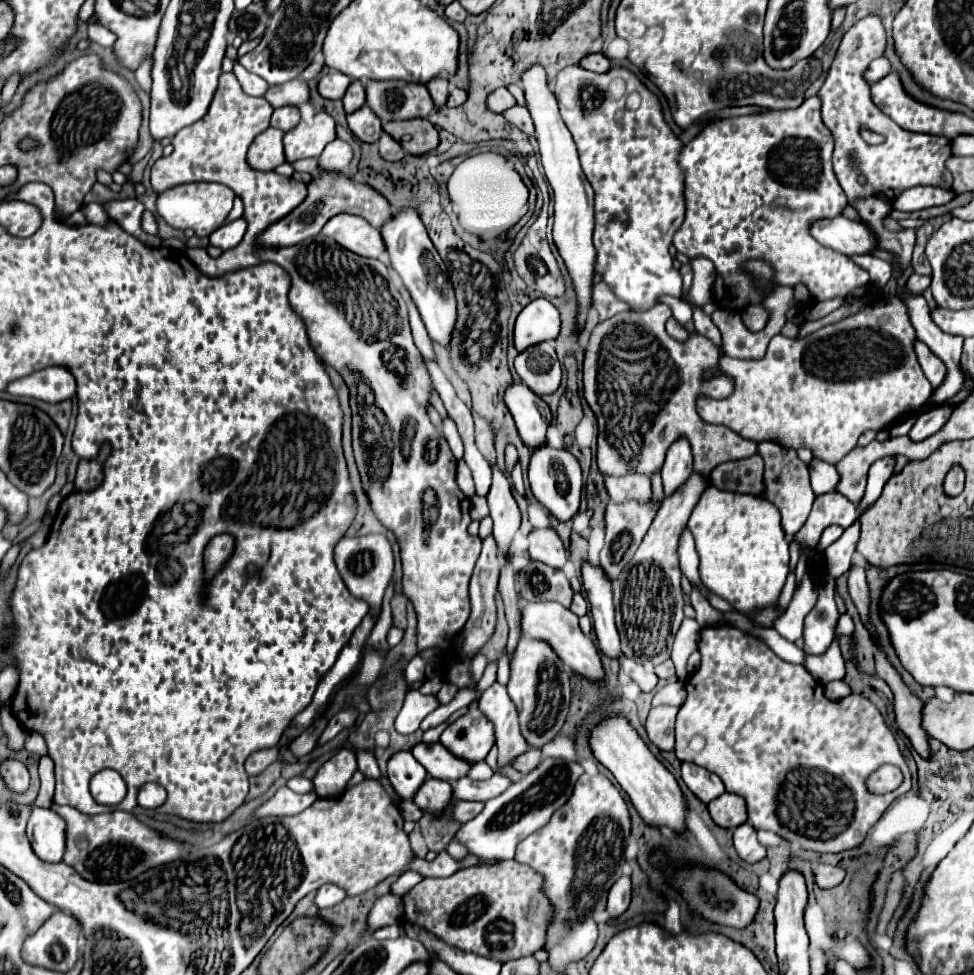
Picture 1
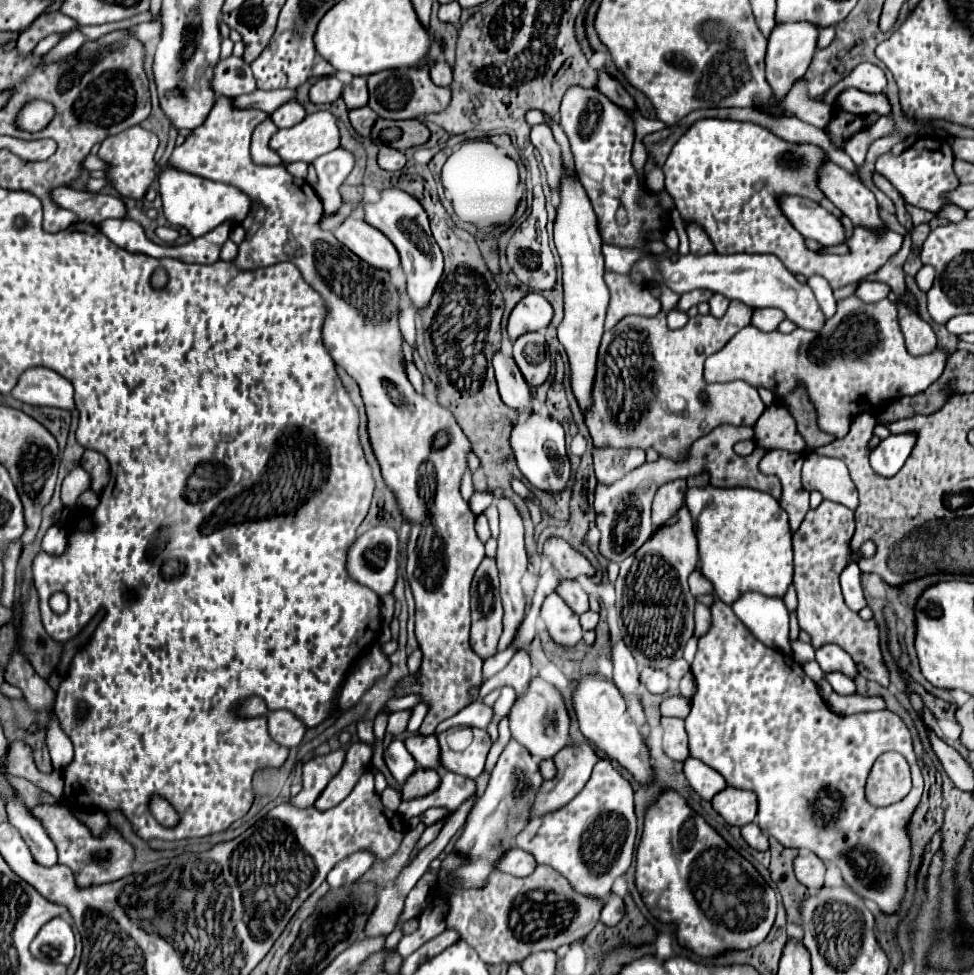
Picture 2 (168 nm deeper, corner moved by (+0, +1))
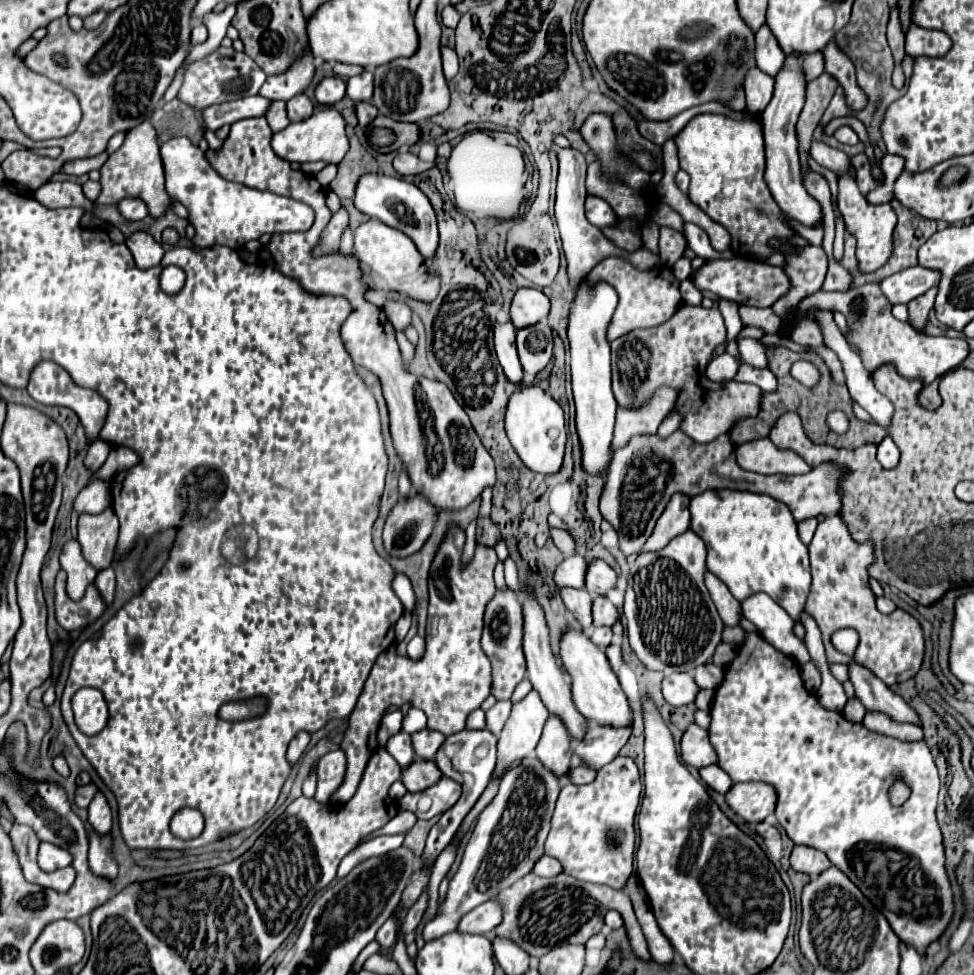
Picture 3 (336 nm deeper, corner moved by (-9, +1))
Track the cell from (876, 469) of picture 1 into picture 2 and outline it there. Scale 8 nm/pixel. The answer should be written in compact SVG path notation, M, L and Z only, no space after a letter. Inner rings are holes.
M913 433L889 435L887 439L879 441L879 445L871 449L871 457L869 457L873 471L883 477L893 477L907 461L913 445L915 445Z

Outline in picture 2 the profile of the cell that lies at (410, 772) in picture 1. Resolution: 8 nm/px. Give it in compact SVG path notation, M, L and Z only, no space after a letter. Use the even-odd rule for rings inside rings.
M395 739L395 741L391 741L387 745L387 749L385 749L385 763L387 763L389 771L393 773L393 777L401 785L417 769L417 763L415 763L413 755L407 751L407 747L405 747L405 743L401 739Z

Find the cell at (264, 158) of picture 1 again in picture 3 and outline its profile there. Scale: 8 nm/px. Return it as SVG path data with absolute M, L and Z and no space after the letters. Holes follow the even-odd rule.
M274 101L274 105L270 105L270 113L266 113L268 125L272 129L272 133L278 133L280 129L288 127L290 119L286 117L286 103L284 101Z

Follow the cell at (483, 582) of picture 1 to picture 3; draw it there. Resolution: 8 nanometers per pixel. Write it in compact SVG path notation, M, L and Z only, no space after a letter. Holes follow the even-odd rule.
M510 587L496 589L496 595L486 605L484 611L484 633L482 633L482 649L492 661L492 695L496 699L510 699L514 687L524 679L526 661L520 639L522 639L522 607L518 603L518 595Z

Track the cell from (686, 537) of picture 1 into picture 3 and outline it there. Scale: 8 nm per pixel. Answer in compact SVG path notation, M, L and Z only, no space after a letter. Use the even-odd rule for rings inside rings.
M746 631L744 633L744 639L738 647L738 653L736 657L732 659L732 663L724 669L724 679L722 683L716 687L714 691L714 703L712 703L712 709L710 709L710 715L712 715L712 721L710 721L710 727L708 727L708 735L710 735L710 745L714 747L716 755L718 755L718 767L722 767L732 783L744 783L744 781L762 781L762 783L768 783L776 789L776 795L778 795L778 803L776 803L776 819L778 823L784 827L786 835L796 843L796 845L806 845L806 847L814 847L814 849L822 849L826 853L826 857L832 861L834 867L838 867L878 909L880 913L884 913L884 917L888 919L890 927L894 929L894 933L914 945L918 949L918 953L926 953L926 947L936 941L940 937L940 933L944 931L944 927L948 925L950 917L952 917L952 911L954 911L954 895L950 891L950 883L946 879L946 873L944 873L944 845L942 845L942 833L938 829L938 823L936 823L936 797L938 797L938 789L940 789L940 781L938 781L938 771L936 771L936 765L934 765L934 759L930 755L930 749L926 745L924 739L920 741L900 741L896 737L888 737L888 735L882 735L882 733L876 733L876 731L868 731L862 723L852 723L848 721L842 713L838 711L828 711L824 709L816 695L810 693L804 683L802 683L802 677L800 677L800 669L798 665L782 655L780 651L776 651L768 641L764 641L758 633L754 631ZM894 773L900 773L904 777L904 781L910 785L912 789L912 795L908 799L908 803L904 803L902 807L894 807L890 805L888 801L888 787L892 783L892 775Z

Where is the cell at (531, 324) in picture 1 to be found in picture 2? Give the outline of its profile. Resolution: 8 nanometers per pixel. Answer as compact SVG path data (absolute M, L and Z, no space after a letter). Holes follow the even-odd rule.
M529 293L511 311L507 321L507 333L511 339L517 339L521 337L521 333L541 331L551 323L551 317L553 307L549 305L549 301L539 293Z

